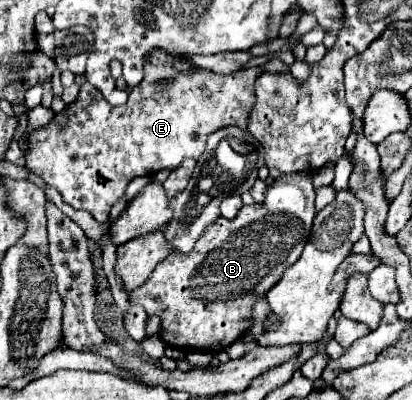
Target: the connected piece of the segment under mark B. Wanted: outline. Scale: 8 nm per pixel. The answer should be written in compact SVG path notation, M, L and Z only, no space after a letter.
M289 173L275 179L267 191L265 201L251 207L243 207L233 219L219 217L205 233L197 239L191 253L169 253L151 273L151 277L137 289L129 293L133 303L145 307L147 315L161 317L159 335L167 345L185 349L185 351L219 351L235 343L251 325L253 303L281 279L281 273L301 257L301 249L309 237L309 229L315 217L315 189L311 175L307 173Z

